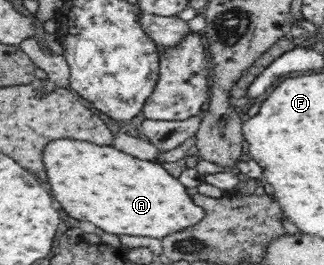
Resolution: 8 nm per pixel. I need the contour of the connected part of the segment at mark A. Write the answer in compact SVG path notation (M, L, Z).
M61 139L49 143L43 155L49 187L61 207L79 221L89 221L116 236L139 235L161 239L187 229L205 217L205 210L193 203L187 189L171 177L160 161L141 161L112 146Z

